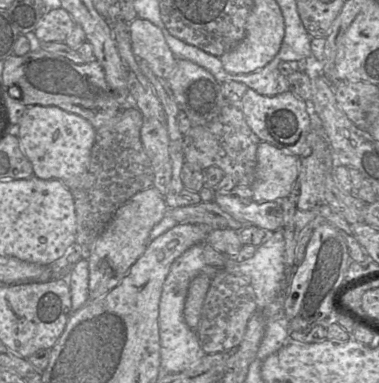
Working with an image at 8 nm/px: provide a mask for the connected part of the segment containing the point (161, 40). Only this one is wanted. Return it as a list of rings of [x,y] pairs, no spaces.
[[[136,17],[128,24],[131,47],[136,58],[146,61],[153,73],[168,79],[177,63],[162,31],[152,22]]]

